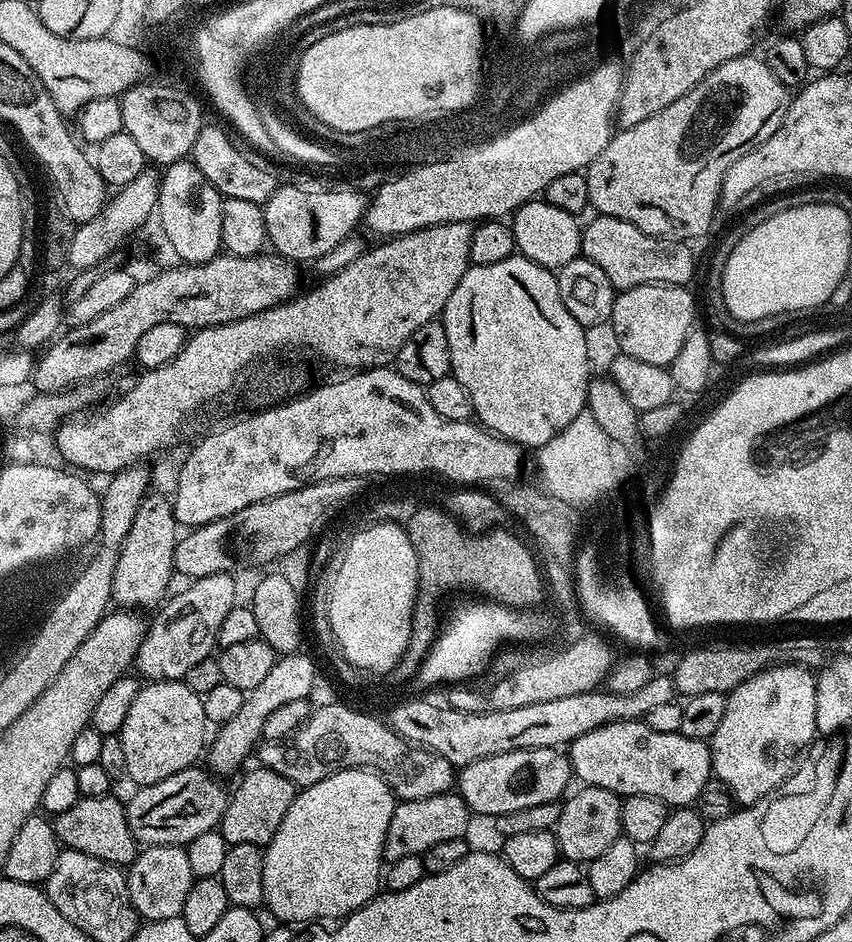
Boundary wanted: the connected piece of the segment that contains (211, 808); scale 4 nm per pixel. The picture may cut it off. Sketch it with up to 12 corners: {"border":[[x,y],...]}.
{"border":[[200,766],[137,787],[126,822],[144,846],[217,831],[230,792]]}

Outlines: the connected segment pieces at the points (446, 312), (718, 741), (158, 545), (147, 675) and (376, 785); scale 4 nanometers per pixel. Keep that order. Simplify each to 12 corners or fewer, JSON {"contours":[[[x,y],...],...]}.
{"contours":[[[472,264],[442,323],[475,419],[539,450],[588,403],[557,273]],[[785,662],[727,693],[715,779],[747,806],[818,733],[816,678]],[[144,495],[117,556],[111,599],[145,610],[174,577],[176,509]],[[225,573],[156,610],[134,661],[152,682],[213,655],[238,602]],[[371,768],[296,793],[263,849],[277,921],[382,888],[398,801]]]}

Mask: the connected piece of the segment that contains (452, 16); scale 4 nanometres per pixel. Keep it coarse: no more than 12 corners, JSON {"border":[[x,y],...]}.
{"border":[[465,11],[317,35],[295,99],[370,131],[472,100]]}

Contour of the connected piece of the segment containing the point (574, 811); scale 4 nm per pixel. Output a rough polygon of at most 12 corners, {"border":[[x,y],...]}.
{"border":[[580,786],[560,804],[561,857],[587,866],[621,836],[622,800]]}

